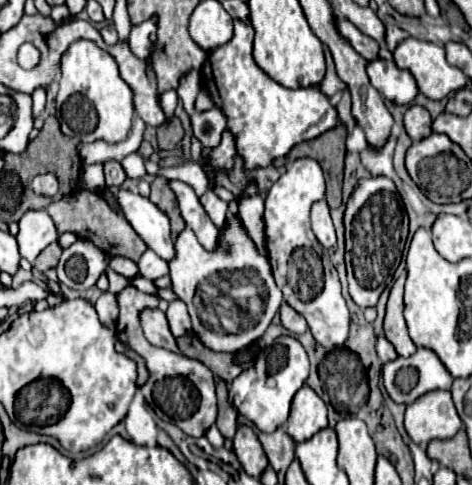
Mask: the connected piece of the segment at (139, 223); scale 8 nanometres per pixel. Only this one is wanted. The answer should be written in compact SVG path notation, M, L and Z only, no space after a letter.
M119 191L117 197L125 219L131 223L135 233L153 249L161 259L171 261L175 257L175 243L171 239L171 225L169 217L157 209L149 199L141 197L139 193Z

